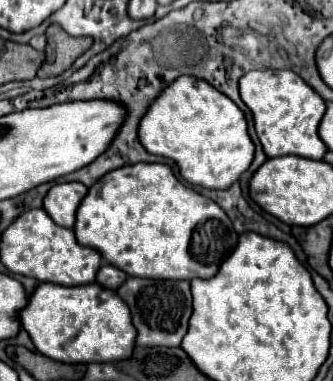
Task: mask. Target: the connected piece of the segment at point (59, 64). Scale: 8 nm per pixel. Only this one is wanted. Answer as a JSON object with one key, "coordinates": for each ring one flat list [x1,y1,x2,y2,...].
{"coordinates":[[59,25,47,27,47,59,37,77,55,77,67,71,73,61,91,47,91,37,71,37]]}

